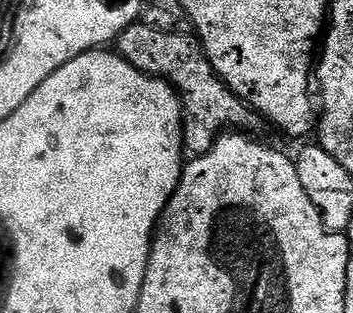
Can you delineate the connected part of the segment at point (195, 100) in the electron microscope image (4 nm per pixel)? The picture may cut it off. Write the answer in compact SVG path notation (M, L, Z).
M135 23L118 36L116 51L149 77L163 78L178 90L182 99L182 144L191 158L204 156L223 131L256 133L264 125L264 119L216 76L197 36L184 31L152 31Z

